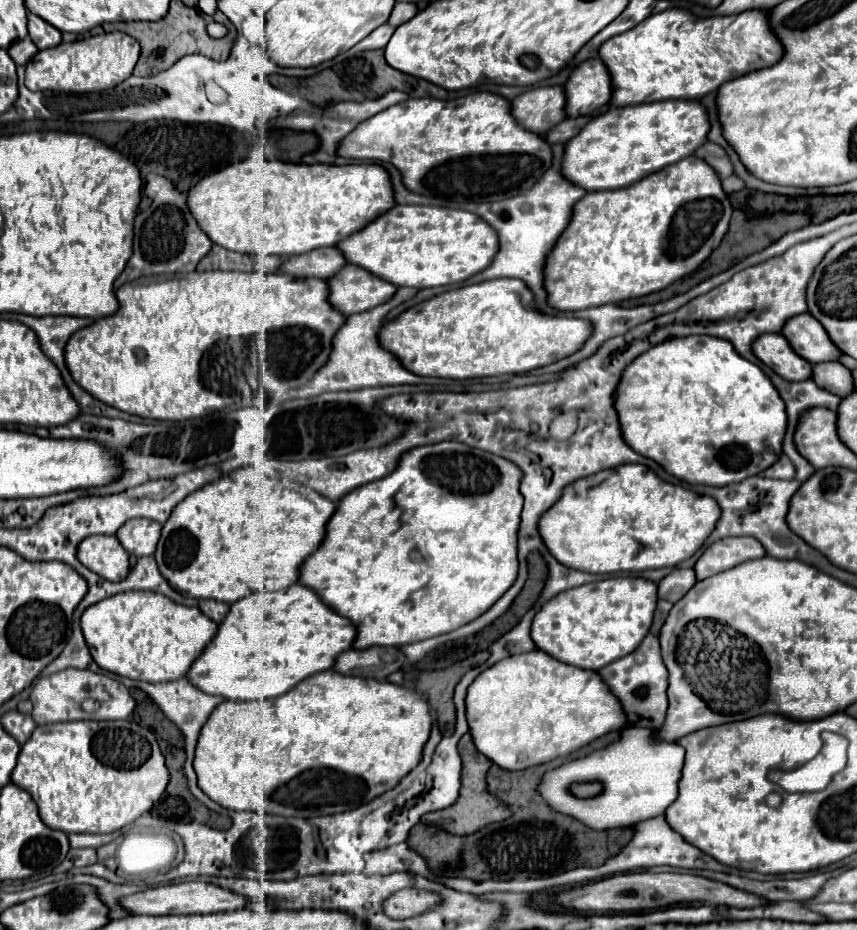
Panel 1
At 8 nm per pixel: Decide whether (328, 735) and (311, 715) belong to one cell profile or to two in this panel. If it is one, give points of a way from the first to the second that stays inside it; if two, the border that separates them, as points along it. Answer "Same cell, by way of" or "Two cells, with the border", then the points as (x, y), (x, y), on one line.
Same cell, by way of (317, 735)

